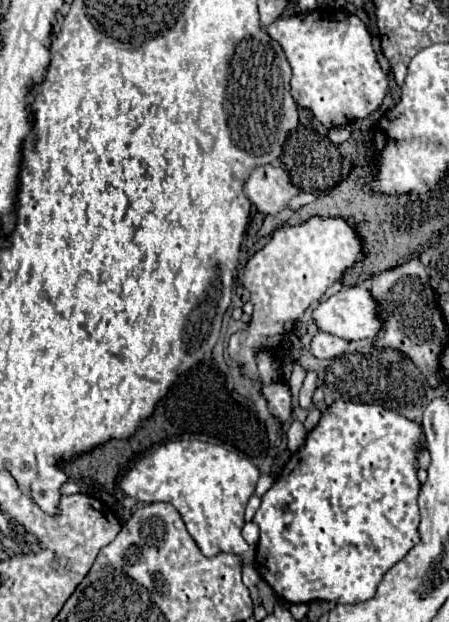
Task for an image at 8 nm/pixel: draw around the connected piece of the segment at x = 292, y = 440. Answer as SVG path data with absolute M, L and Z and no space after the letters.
M292 422L290 430L288 430L288 448L290 448L290 452L298 452L298 448L302 448L306 436L308 436L308 430L304 428L304 424L302 422Z

